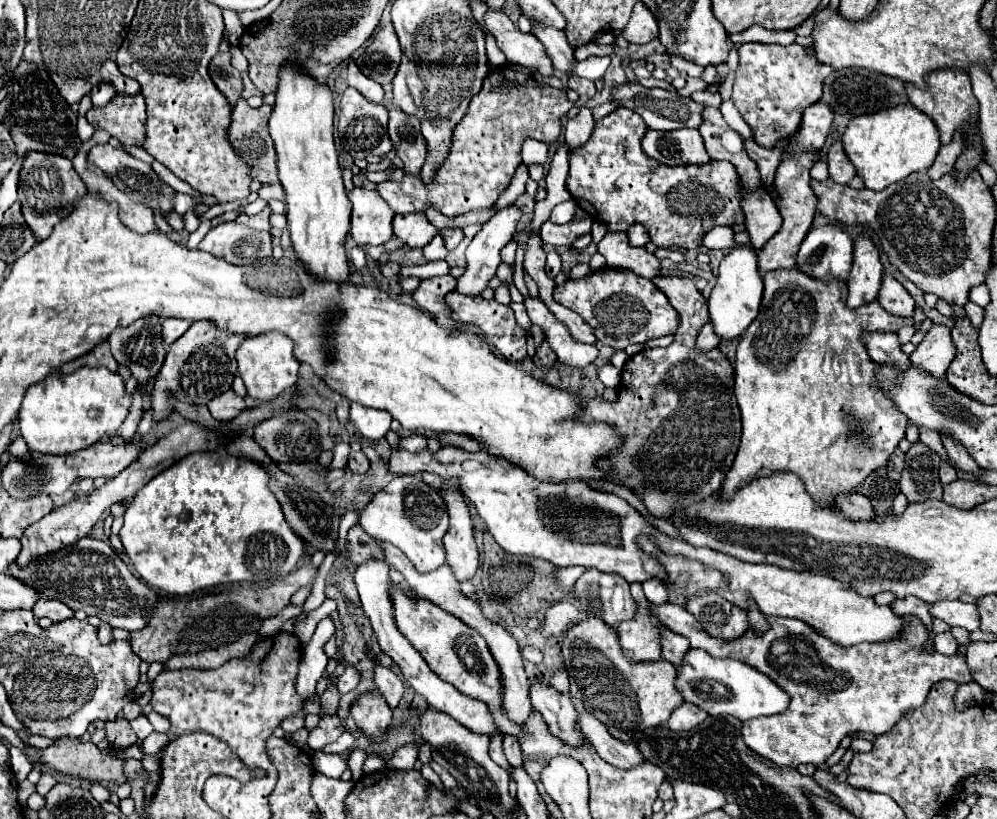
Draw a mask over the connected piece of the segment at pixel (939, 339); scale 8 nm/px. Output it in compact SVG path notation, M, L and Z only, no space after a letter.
M934 323L910 355L910 367L924 371L938 381L944 381L946 369L950 367L954 357L956 347L952 343L950 329L942 323Z

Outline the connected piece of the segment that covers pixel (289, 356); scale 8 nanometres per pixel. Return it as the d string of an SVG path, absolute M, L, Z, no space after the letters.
M266 331L260 335L246 337L236 351L236 361L238 361L238 373L248 389L248 397L260 403L272 401L282 391L294 387L298 379L300 363L292 353L292 341L278 331Z

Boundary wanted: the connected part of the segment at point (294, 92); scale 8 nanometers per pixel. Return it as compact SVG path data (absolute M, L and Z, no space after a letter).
M286 65L282 69L276 105L270 117L270 135L278 153L278 177L286 193L286 219L292 247L310 275L320 281L342 285L350 281L352 273L344 249L344 237L350 231L352 205L342 183L332 119L332 91Z

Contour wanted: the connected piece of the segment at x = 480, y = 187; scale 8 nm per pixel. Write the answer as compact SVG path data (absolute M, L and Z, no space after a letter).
M500 67L498 71L490 73L482 85L482 93L478 97L472 97L466 115L452 131L452 145L446 161L436 169L434 179L430 183L424 183L420 175L404 175L400 181L386 181L378 185L380 197L394 209L394 213L414 213L414 211L426 211L428 207L438 209L446 217L458 217L474 209L490 209L496 199L508 189L516 167L522 163L522 141L526 135L532 139L552 143L558 141L562 131L562 117L566 117L572 103L566 97L566 91L558 91L552 87L538 85L532 77L514 73L506 67Z

